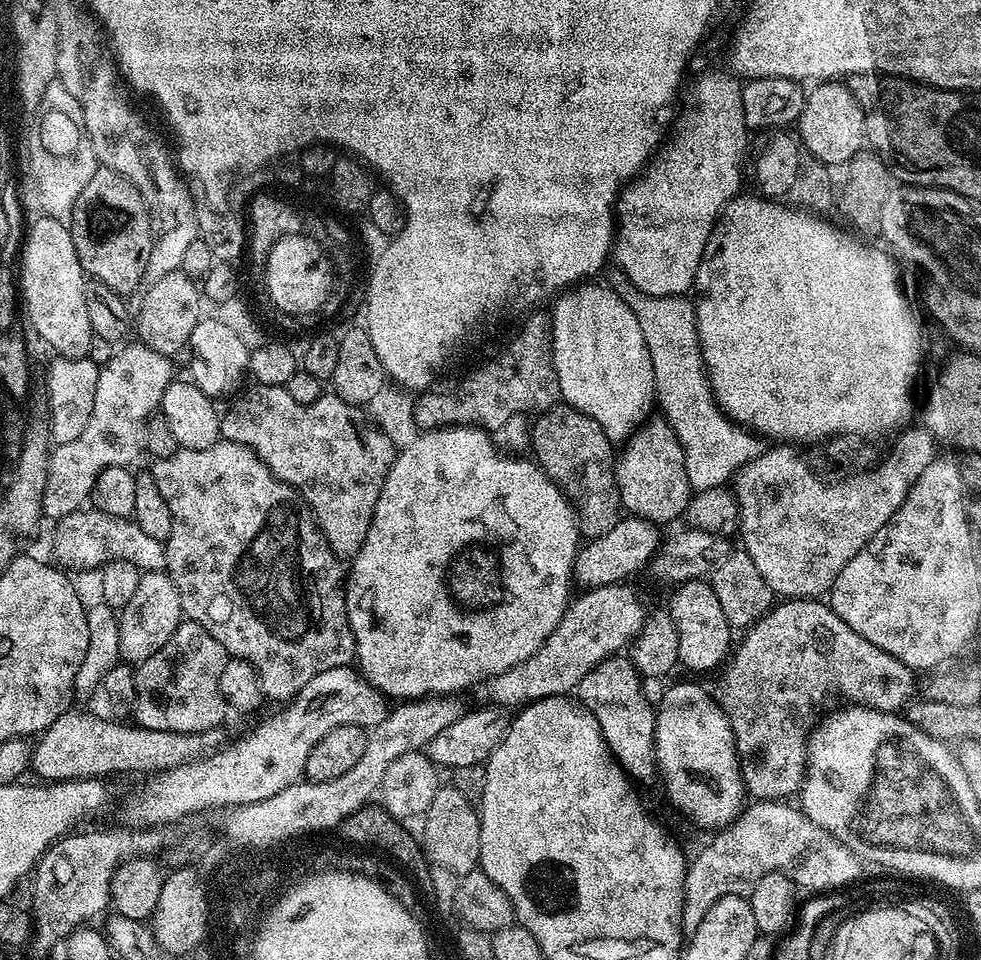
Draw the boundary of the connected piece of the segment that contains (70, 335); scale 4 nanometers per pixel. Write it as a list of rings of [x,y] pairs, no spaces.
[[[37,216],[32,225],[27,225],[18,256],[18,292],[22,297],[22,312],[28,315],[41,342],[49,344],[56,356],[83,360],[94,348],[90,317],[86,314],[86,273],[74,250],[71,227],[52,216]]]

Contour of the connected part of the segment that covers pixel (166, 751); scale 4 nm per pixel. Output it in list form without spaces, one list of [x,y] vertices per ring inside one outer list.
[[[75,710],[63,712],[46,731],[39,733],[32,749],[31,771],[36,771],[40,775],[37,777],[44,782],[109,778],[108,776],[114,775],[115,772],[144,772],[143,774],[165,772],[174,766],[182,766],[186,762],[211,756],[226,740],[223,727],[211,728],[205,732],[171,732],[141,728],[135,722],[117,722],[105,716],[95,716],[92,712],[75,712]]]

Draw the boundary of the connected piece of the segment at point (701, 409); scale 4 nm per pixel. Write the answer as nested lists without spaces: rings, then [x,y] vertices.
[[[627,279],[620,280],[616,284],[617,291],[625,293],[625,300],[634,310],[646,338],[654,366],[657,403],[662,408],[663,419],[674,430],[682,446],[687,481],[693,493],[725,487],[739,468],[760,456],[762,440],[757,433],[731,420],[716,403],[708,372],[704,369],[695,303],[687,295],[646,295],[629,289]]]

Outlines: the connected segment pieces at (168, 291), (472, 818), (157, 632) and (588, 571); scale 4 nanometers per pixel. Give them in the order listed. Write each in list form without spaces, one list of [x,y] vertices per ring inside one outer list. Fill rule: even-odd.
[[[184,272],[165,274],[154,286],[143,289],[142,306],[135,313],[134,328],[140,331],[139,343],[145,344],[150,350],[171,358],[178,357],[180,351],[189,347],[191,334],[201,320],[200,302],[202,292],[197,281]]]
[[[440,786],[425,816],[422,847],[426,856],[433,860],[435,867],[450,871],[457,877],[477,871],[480,862],[480,813],[465,793],[455,786]]]
[[[167,571],[145,572],[141,575],[134,595],[130,597],[130,602],[126,602],[126,606],[119,609],[118,615],[120,618],[120,629],[118,630],[120,659],[136,666],[141,660],[150,658],[150,654],[162,650],[162,646],[166,646],[166,642],[170,642],[170,634],[174,634],[174,630],[178,630],[184,611],[180,605],[178,590]]]
[[[629,515],[621,518],[605,536],[596,540],[588,540],[576,554],[574,580],[581,589],[601,588],[603,584],[619,584],[627,581],[627,576],[635,572],[644,572],[649,567],[653,556],[662,543],[661,529],[642,520],[638,516]]]

